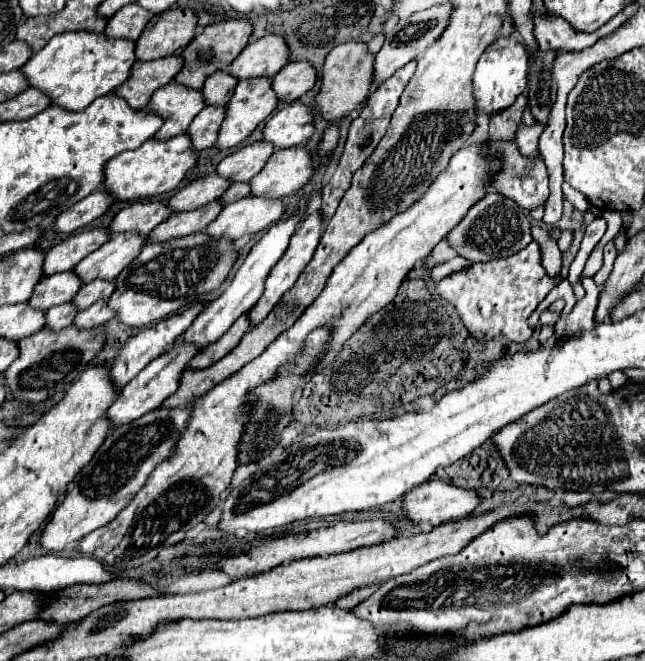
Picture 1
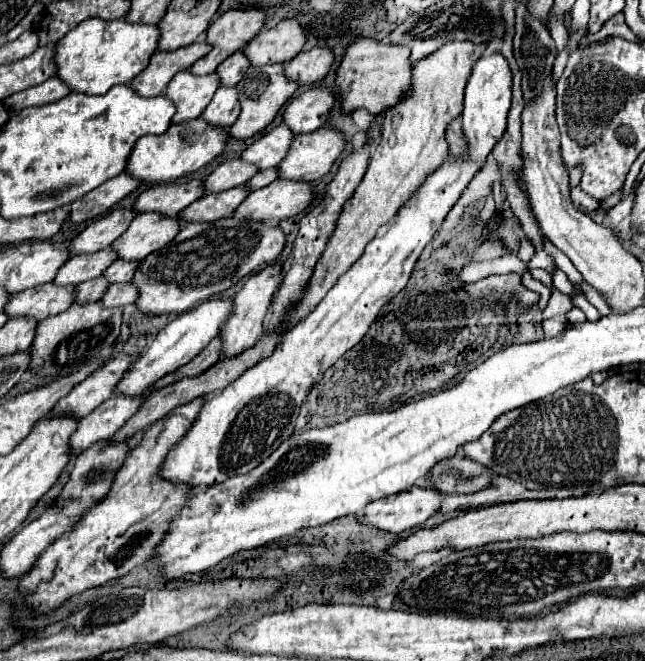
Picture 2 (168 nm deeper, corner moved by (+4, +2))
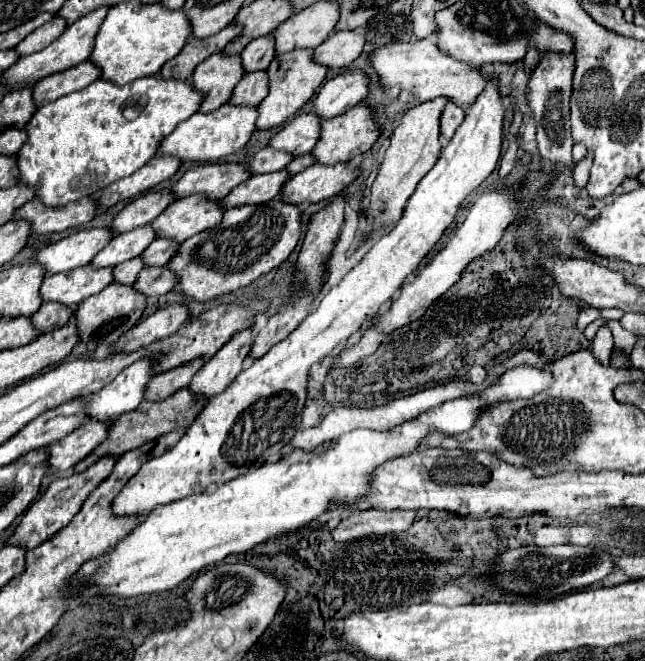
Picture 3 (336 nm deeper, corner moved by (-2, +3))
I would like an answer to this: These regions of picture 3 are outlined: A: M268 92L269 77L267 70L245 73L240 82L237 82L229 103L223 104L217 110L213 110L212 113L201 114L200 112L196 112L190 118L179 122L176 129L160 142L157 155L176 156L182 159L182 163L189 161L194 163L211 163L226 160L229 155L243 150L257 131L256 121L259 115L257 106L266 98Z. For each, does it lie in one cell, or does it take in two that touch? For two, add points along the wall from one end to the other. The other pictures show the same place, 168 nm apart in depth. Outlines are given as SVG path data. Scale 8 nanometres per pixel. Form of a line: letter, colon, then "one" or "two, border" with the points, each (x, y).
A: two, border (229, 103), (243, 105), (256, 107)

